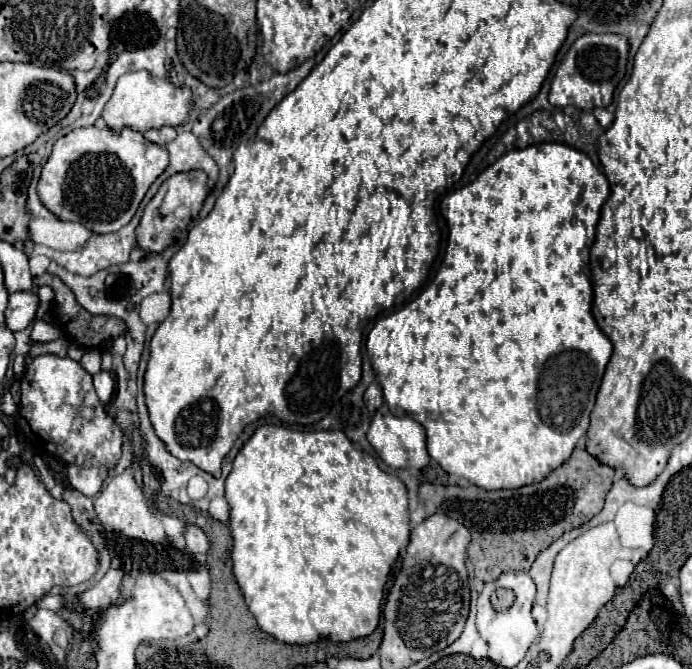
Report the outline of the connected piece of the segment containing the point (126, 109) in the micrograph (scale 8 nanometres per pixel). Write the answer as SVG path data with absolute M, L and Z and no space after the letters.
M145 70L127 72L117 80L113 98L103 110L103 118L109 128L121 130L125 126L145 132L151 128L163 128L163 126L183 126L187 124L187 116L191 112L191 88L173 86L167 80L155 78Z

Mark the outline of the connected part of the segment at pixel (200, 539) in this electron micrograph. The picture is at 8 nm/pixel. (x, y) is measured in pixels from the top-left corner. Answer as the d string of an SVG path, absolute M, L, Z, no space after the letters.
M187 524L185 540L187 540L187 552L191 552L191 554L207 554L209 552L209 538L205 536L205 532L199 526Z

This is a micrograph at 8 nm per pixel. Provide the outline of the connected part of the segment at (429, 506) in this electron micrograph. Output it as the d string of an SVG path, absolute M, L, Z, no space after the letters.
M581 438L577 442L571 458L537 484L529 484L529 486L521 486L521 488L513 488L513 490L509 488L509 490L493 490L491 492L491 490L477 488L477 486L461 488L461 486L435 486L435 484L425 482L419 488L419 498L425 504L427 514L443 512L469 528L473 542L469 544L467 552L469 552L471 562L475 564L475 576L481 582L491 582L491 580L497 580L503 572L527 570L533 564L533 560L537 558L537 554L541 550L545 550L553 540L557 540L563 532L573 530L573 528L581 526L583 522L591 520L603 508L605 494L613 482L613 474L615 474L613 468L599 464L585 452L583 438Z

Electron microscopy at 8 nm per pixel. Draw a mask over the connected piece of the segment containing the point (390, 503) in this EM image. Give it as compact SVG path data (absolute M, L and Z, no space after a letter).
M261 426L255 430L251 440L237 454L233 462L233 470L225 482L225 498L231 506L229 528L233 534L233 552L231 552L233 574L245 596L249 612L255 616L263 632L271 634L273 638L285 644L309 644L309 642L315 642L315 634L331 642L349 642L349 640L365 638L375 632L381 620L381 606L385 598L385 584L387 584L389 570L397 562L399 552L407 548L407 540L411 538L407 488L397 476L383 472L371 454L357 450L349 442L349 438L339 430L303 432L303 430L291 430L285 426Z

